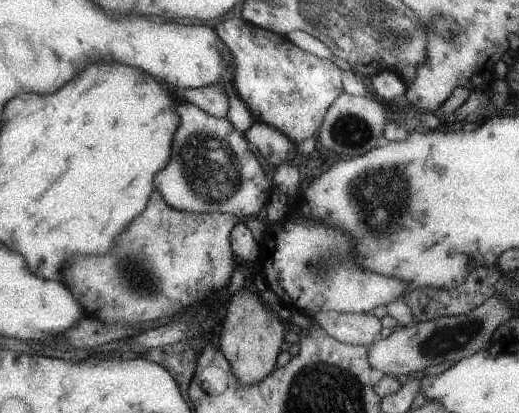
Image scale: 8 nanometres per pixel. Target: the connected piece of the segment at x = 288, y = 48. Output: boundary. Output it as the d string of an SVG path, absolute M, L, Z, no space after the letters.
M242 18L226 20L219 31L233 62L233 89L249 108L253 120L272 126L295 145L312 136L325 110L343 92L341 70L330 59L303 51L286 36L260 30Z

